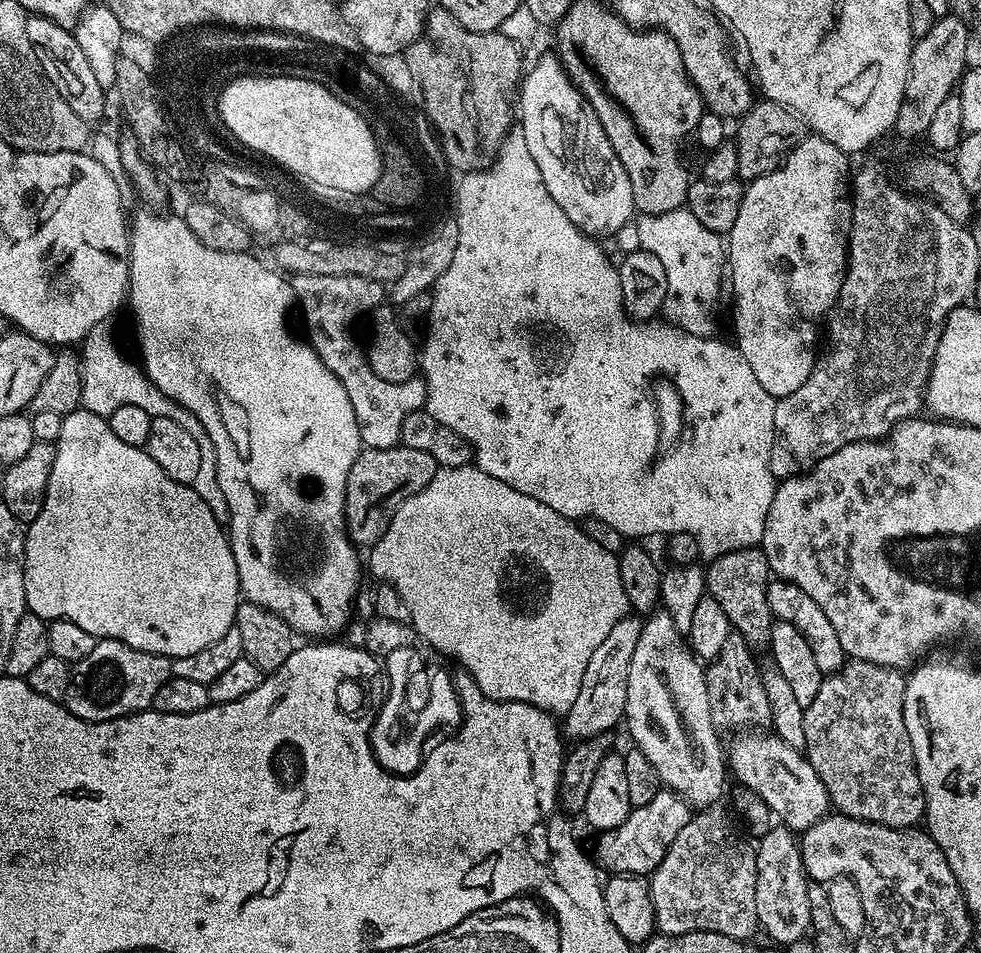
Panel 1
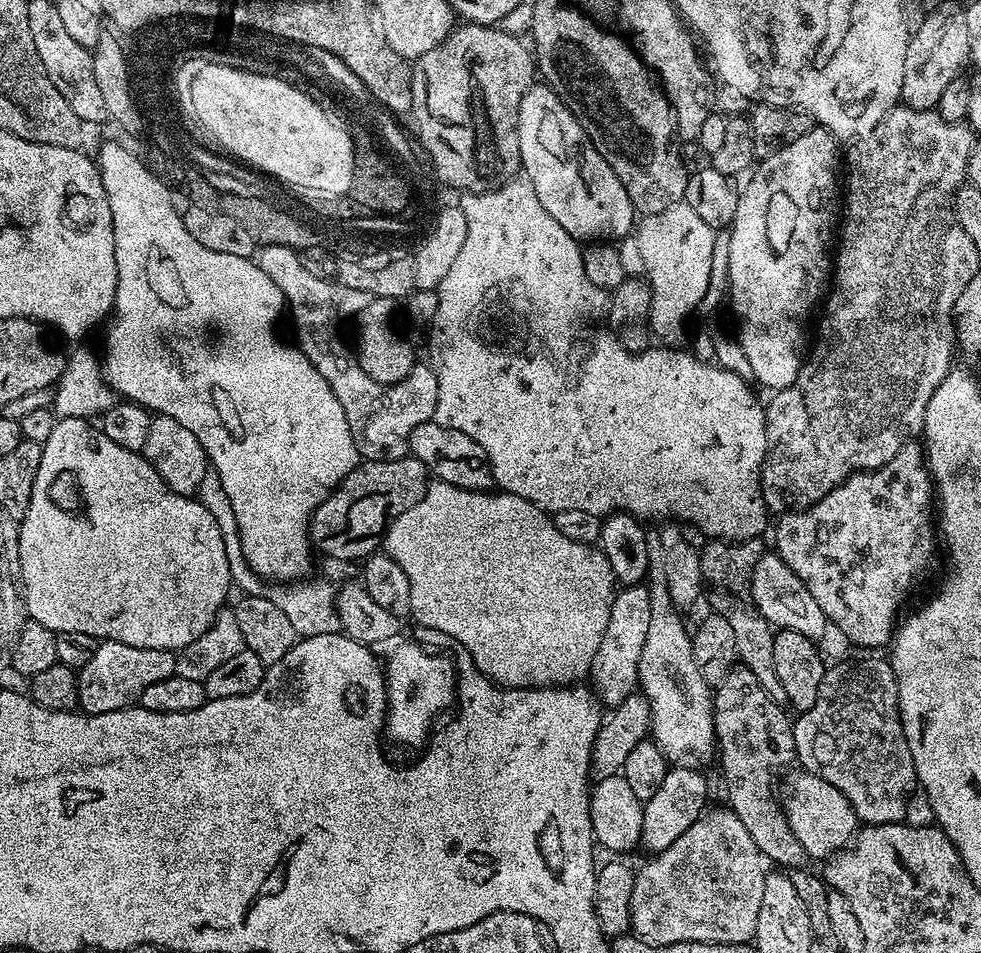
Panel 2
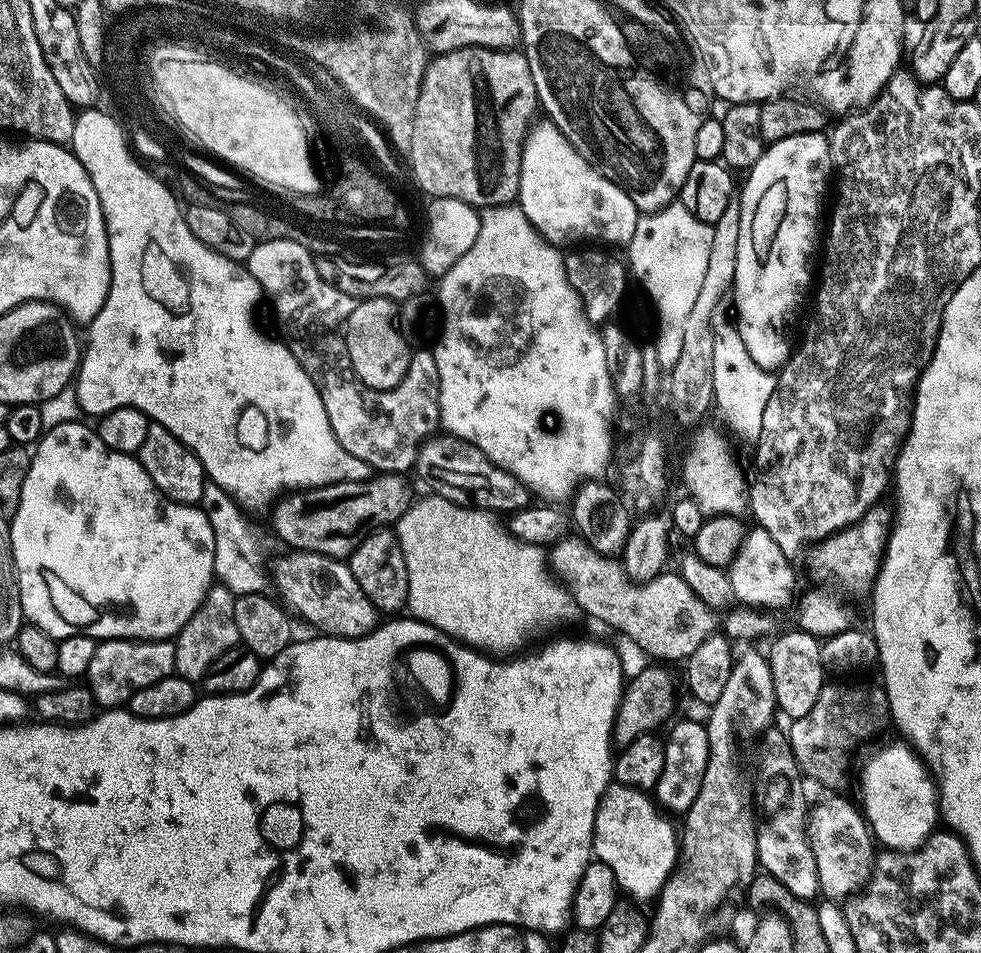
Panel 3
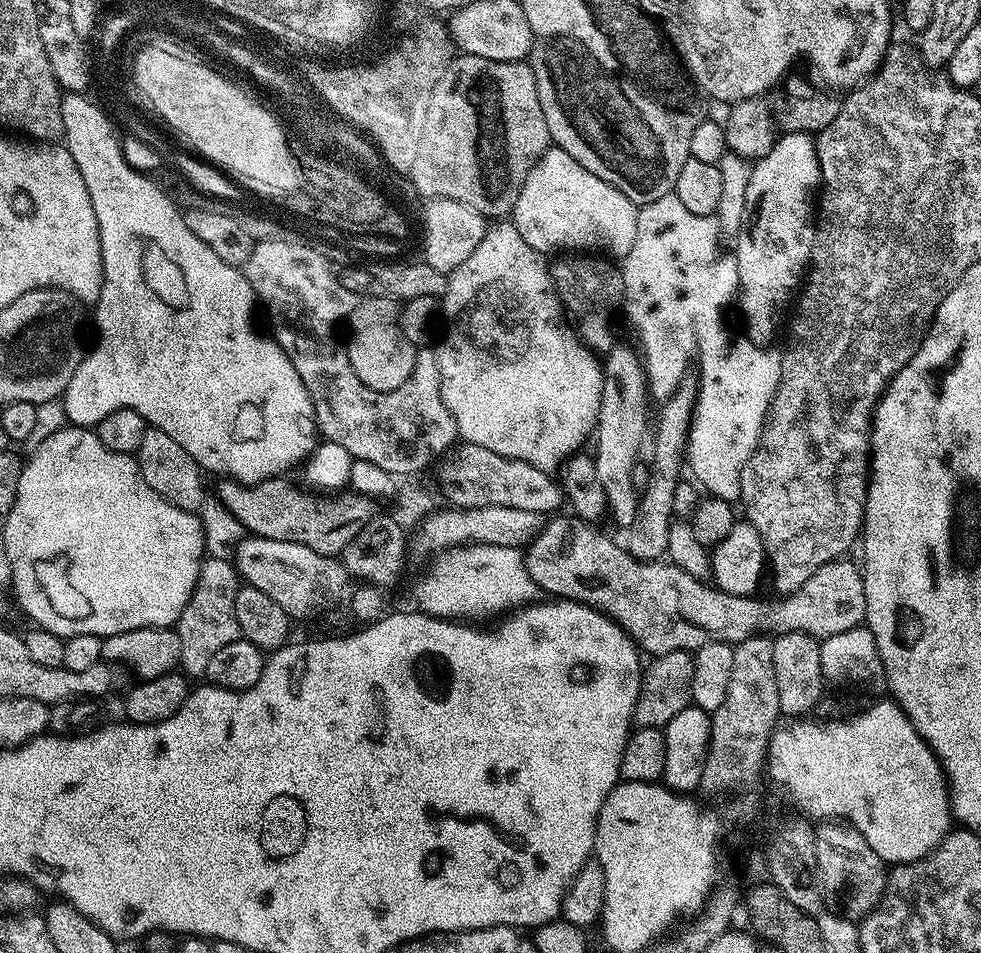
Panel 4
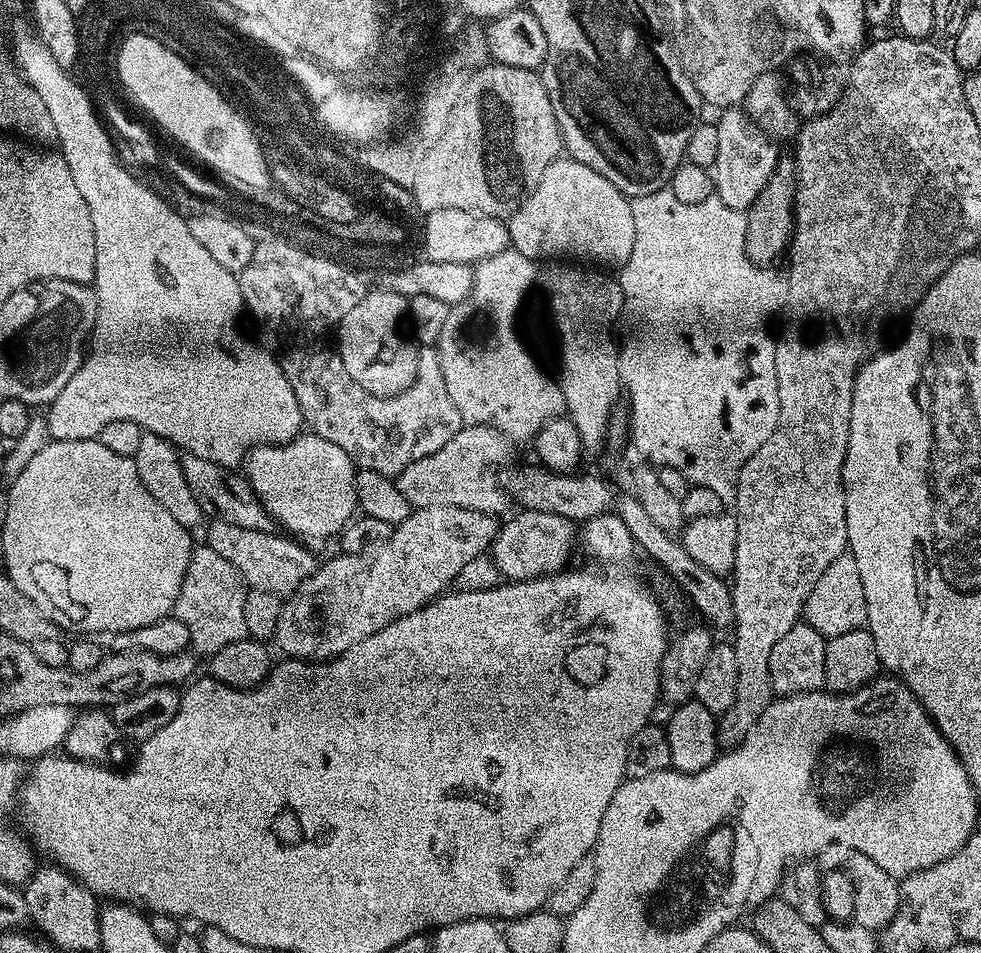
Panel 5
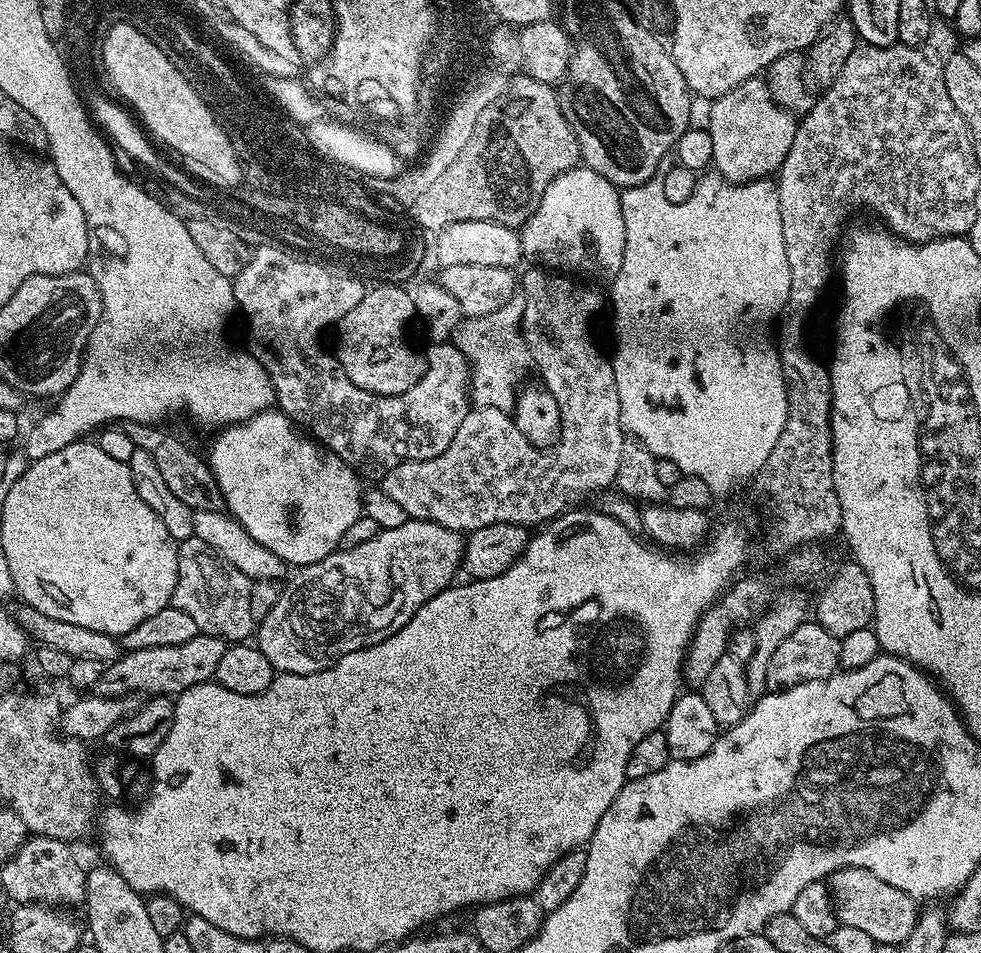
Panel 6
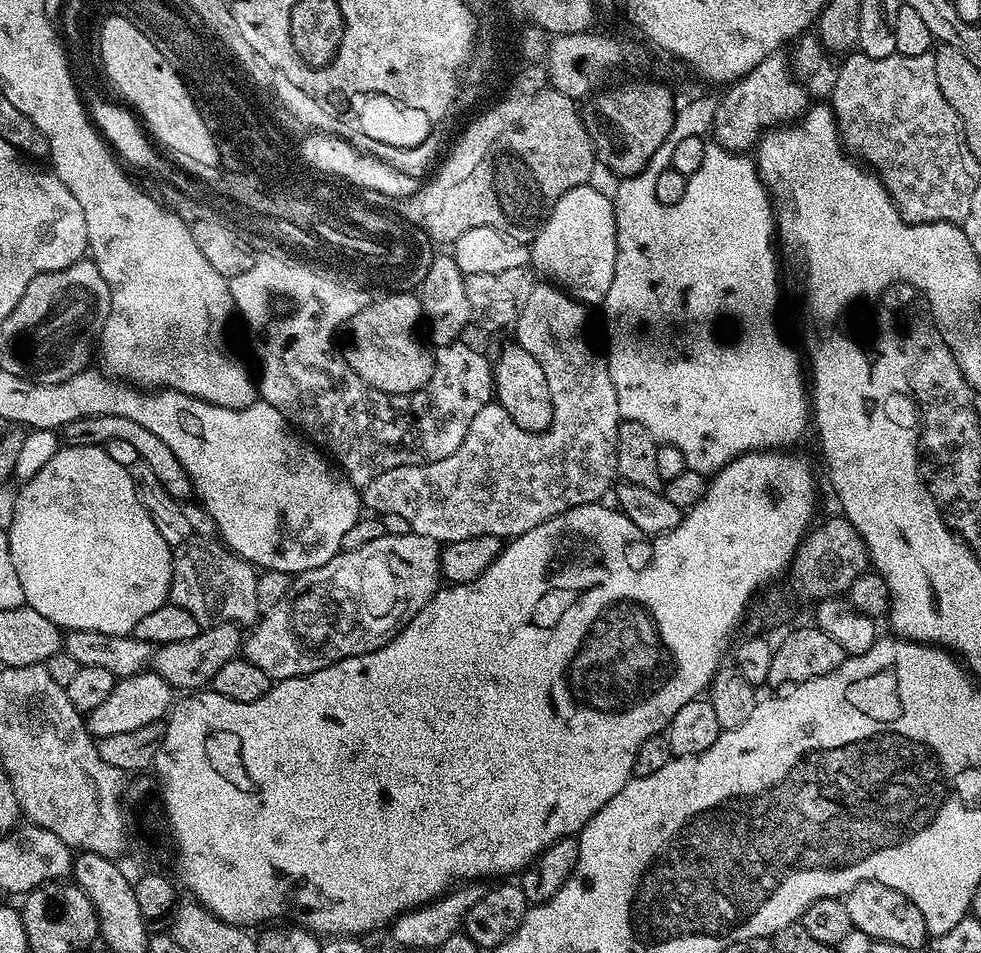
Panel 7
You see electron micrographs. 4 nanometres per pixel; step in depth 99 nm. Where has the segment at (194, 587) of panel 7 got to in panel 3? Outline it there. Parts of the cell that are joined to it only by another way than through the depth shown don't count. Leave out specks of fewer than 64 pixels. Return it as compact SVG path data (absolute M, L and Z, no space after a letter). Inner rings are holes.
M216 582L208 589L202 606L182 626L182 630L174 638L174 666L175 675L193 682L203 681L204 675L226 654L226 650L240 644L238 622L234 622L234 602L236 595L223 584Z

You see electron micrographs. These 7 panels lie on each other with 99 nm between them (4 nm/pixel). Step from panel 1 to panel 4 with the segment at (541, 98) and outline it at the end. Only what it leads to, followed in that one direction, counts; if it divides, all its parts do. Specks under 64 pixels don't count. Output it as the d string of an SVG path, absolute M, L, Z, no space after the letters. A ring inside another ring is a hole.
M552 146L538 157L532 169L528 171L522 194L518 194L518 202L510 213L510 222L516 227L518 234L522 234L525 242L541 254L549 254L548 252L554 251L555 248L568 248L564 250L595 250L609 257L623 258L630 254L634 238L638 234L637 211L637 205L632 204L626 194L602 182L602 178L590 174L590 170L574 162L574 158L570 158L570 154L566 154L561 148Z

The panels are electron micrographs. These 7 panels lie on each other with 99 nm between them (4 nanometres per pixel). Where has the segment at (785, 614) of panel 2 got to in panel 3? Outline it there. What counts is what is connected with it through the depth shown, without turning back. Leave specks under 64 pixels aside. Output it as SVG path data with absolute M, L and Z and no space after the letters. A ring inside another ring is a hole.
M756 526L745 535L744 542L732 560L728 577L734 586L734 594L741 605L757 610L769 610L768 608L784 608L788 603L795 601L796 572L792 569L793 561L770 538L765 528Z

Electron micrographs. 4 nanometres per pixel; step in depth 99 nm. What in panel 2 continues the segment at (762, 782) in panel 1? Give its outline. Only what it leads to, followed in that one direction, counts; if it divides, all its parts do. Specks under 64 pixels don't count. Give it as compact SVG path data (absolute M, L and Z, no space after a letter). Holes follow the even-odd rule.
M800 770L797 773L797 776L790 777L784 784L788 791L782 796L784 817L794 838L802 842L805 857L812 859L813 856L817 862L823 862L851 841L858 831L858 821L842 790L830 786L815 772Z

